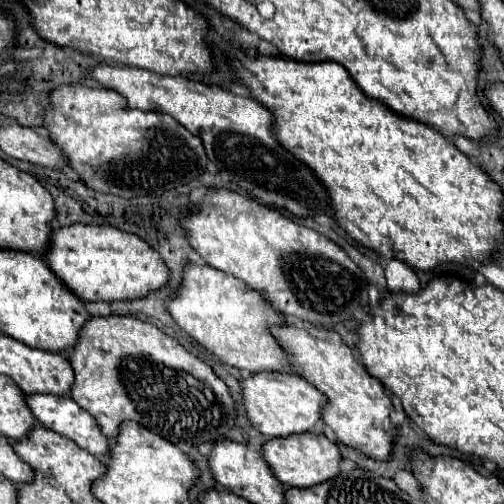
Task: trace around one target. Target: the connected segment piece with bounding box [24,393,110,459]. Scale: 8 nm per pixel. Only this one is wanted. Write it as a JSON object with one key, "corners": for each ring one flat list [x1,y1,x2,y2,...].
{"corners":[[34,393,34,395,26,395,24,397,28,409,32,409,32,415,48,429,72,439,78,447,86,449,88,453,92,453,94,457,98,459,104,459,108,455,108,439,100,433,98,425,96,425,96,419,86,413,84,409,80,409,76,405,76,401,72,401,70,395,40,395,40,393]]}

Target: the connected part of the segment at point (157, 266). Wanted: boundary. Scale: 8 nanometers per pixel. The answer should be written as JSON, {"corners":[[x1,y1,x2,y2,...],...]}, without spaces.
{"corners":[[74,223,52,231,44,255,50,271,84,301,136,299,168,283,168,267,160,255,138,235,116,227]]}

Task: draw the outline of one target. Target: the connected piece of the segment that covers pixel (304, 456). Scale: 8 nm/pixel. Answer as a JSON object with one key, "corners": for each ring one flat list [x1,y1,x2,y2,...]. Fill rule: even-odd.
{"corners":[[310,431,268,439,262,445,262,457,272,469,274,477,284,487,312,487,312,485,318,485,320,481,332,479,332,475,340,473,340,459,342,459,334,441]]}

